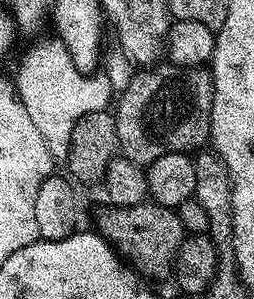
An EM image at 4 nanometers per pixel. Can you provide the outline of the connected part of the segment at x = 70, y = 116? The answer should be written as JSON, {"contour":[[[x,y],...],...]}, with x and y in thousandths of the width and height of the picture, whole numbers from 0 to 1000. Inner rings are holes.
{"contour":[[[205,130],[205,140],[126,167],[106,184],[71,231],[63,294],[71,324],[106,361],[130,411],[161,425],[236,425],[260,405],[307,405],[362,371],[437,361],[433,271],[417,258],[386,254],[315,241],[244,140]]]}

